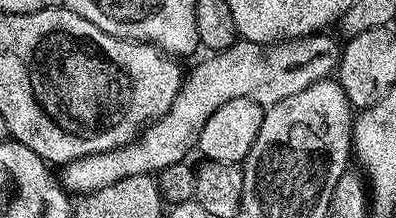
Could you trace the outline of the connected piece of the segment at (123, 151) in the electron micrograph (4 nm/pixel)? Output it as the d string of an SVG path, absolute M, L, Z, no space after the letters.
M316 31L304 37L291 37L288 41L273 41L270 45L239 39L228 49L212 52L208 56L211 58L192 77L190 74L171 104L169 113L144 132L138 143L123 145L108 153L94 153L62 166L61 184L64 190L71 195L92 195L101 187L109 187L126 177L142 173L155 175L160 169L184 160L188 156L186 153L196 148L209 115L213 115L217 107L233 99L249 99L264 107L276 105L282 97L293 92L291 72L294 69L307 69L318 57L338 58L340 42L335 42L329 34L327 31Z

